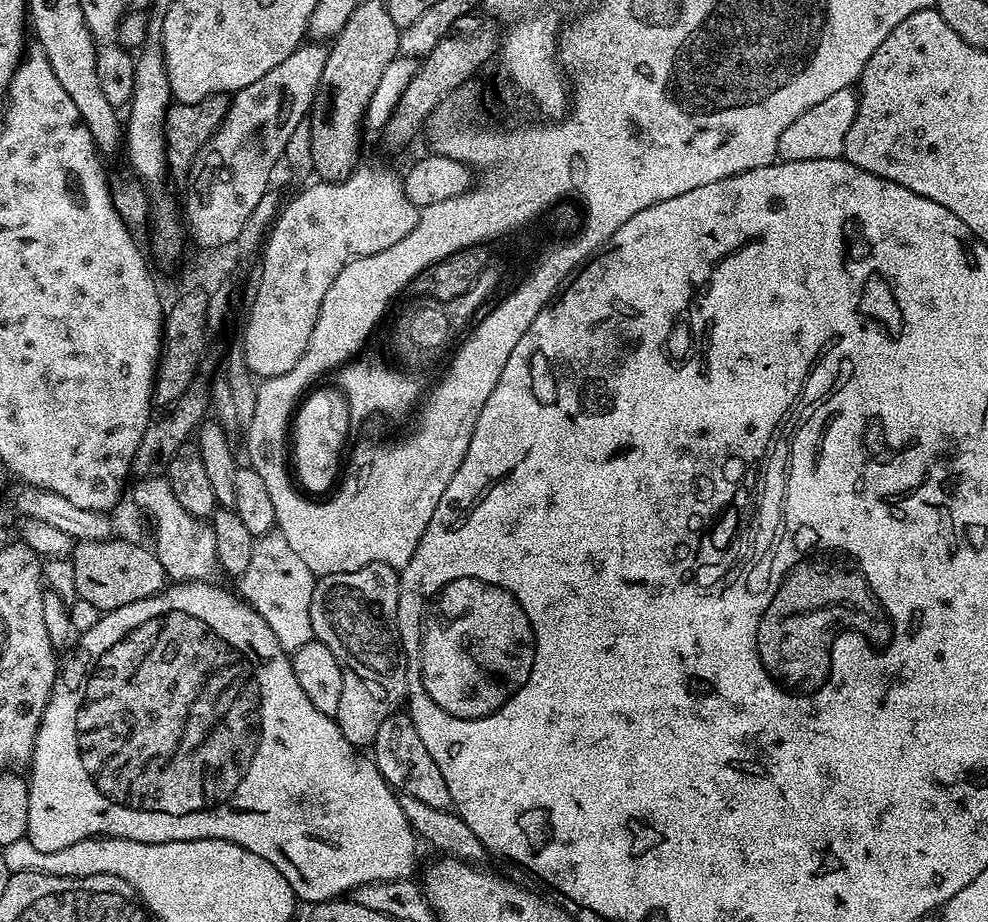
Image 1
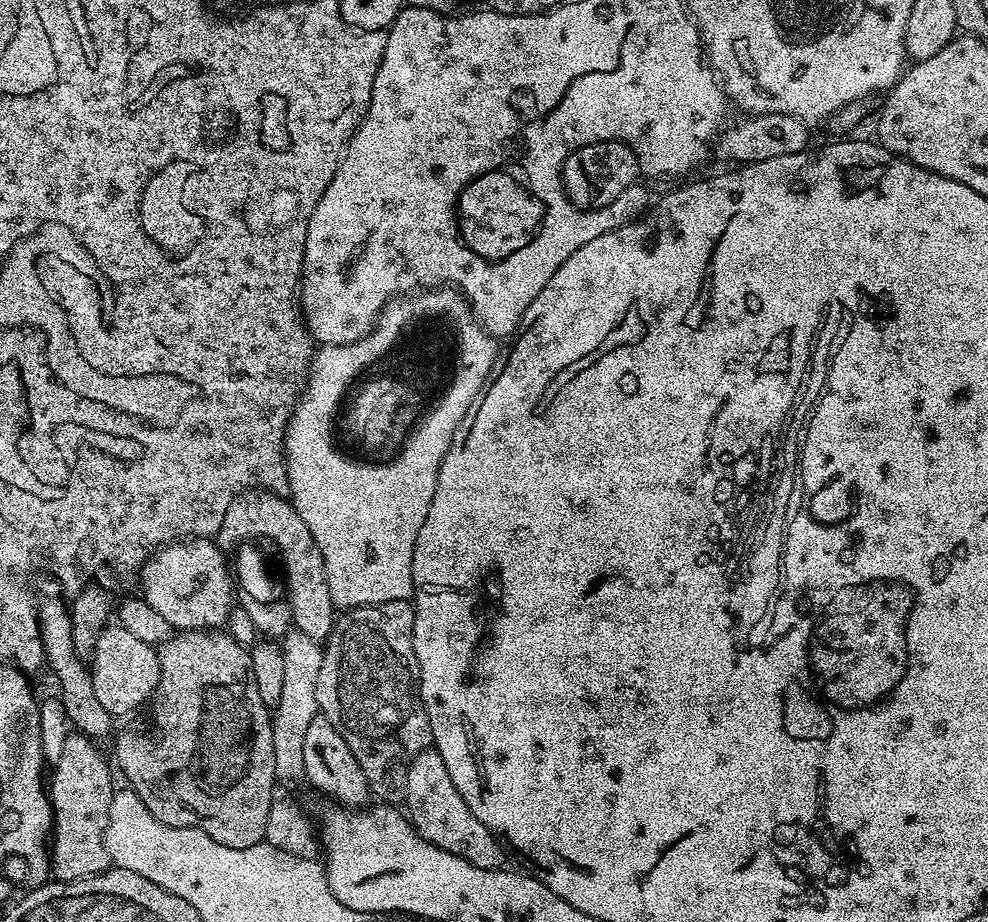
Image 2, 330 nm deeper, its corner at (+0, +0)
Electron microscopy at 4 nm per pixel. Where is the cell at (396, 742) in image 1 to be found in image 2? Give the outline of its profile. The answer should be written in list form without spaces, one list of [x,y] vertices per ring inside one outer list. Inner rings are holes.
[[[429,750],[418,754],[418,758],[414,758],[414,762],[410,762],[402,800],[403,803],[408,803],[406,812],[412,825],[416,828],[416,833],[422,838],[426,838],[426,842],[430,842],[450,854],[461,856],[464,860],[469,860],[474,866],[499,868],[505,863],[505,845],[492,835],[492,831],[485,824],[478,822],[478,818],[474,818],[470,806],[466,806],[462,794],[458,794],[458,786],[454,786],[454,778],[450,778],[450,770],[446,770],[446,762],[442,762],[442,754],[438,754],[435,750]]]

